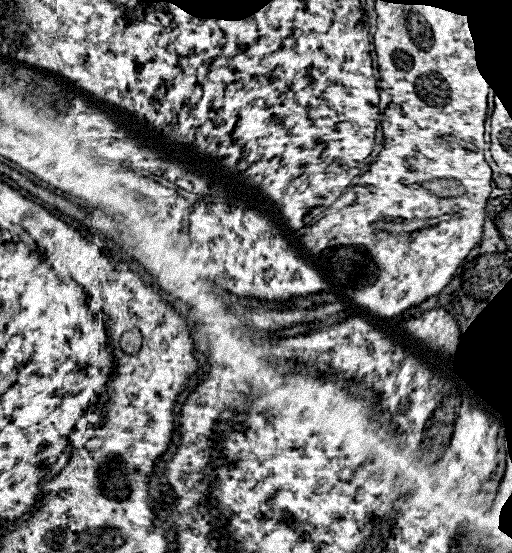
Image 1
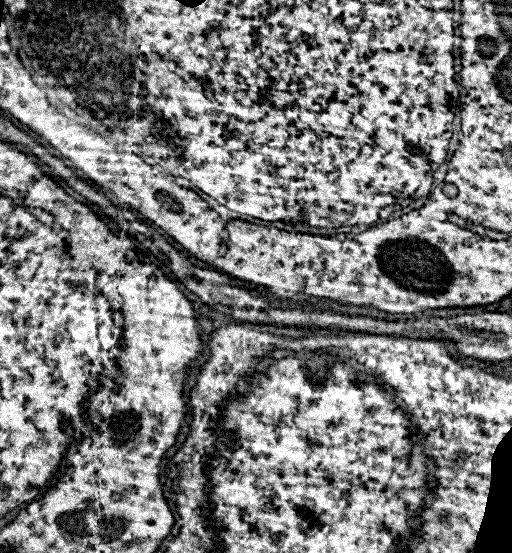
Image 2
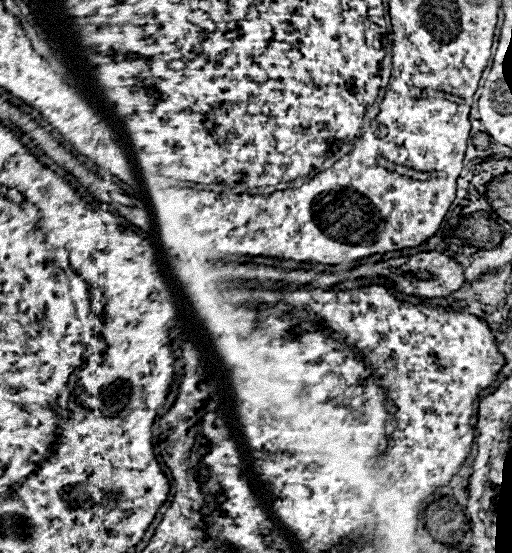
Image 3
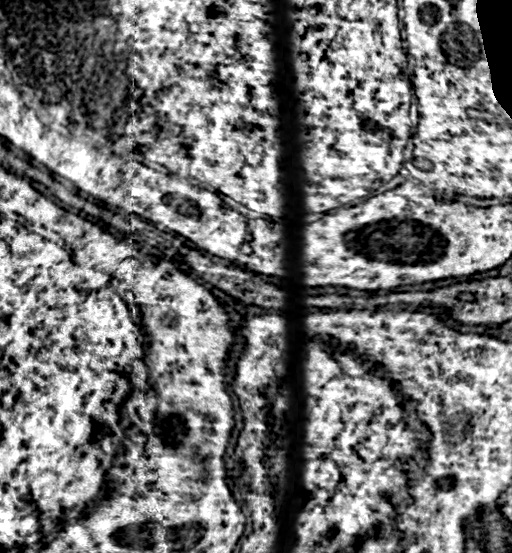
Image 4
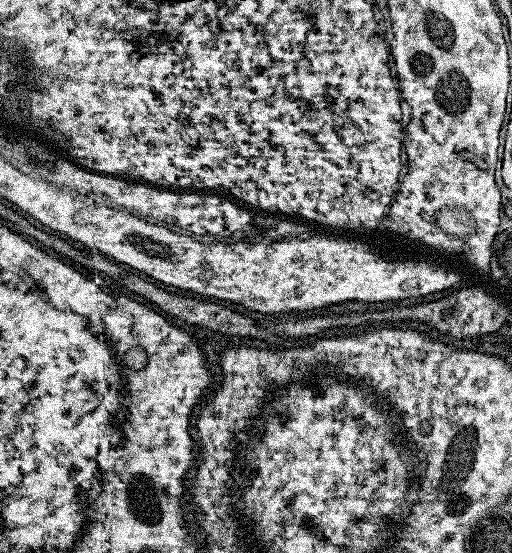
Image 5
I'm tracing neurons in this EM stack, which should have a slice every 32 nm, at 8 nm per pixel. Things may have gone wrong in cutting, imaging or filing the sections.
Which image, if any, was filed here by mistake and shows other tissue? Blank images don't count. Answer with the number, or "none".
none

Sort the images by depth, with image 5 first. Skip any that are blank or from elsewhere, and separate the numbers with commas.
5, 1, 4, 2, 3

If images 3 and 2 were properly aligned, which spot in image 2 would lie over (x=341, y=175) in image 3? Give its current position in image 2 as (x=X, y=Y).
(x=410, y=226)

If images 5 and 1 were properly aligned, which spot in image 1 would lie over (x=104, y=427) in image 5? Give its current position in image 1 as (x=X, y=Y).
(x=86, y=408)

